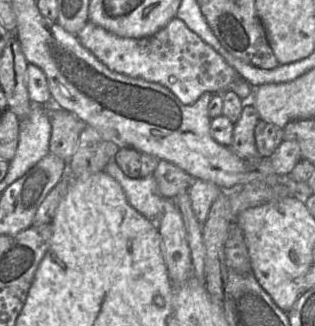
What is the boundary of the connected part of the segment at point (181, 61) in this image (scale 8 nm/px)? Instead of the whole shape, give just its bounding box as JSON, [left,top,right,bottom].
[77,16,239,105]

